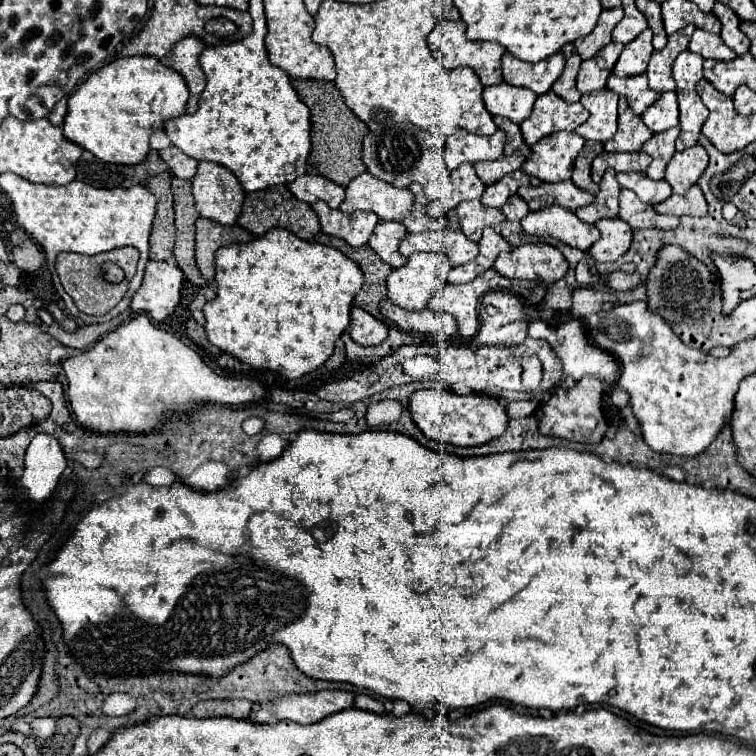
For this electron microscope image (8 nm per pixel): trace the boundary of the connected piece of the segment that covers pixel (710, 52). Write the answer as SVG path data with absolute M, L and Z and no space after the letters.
M696 29L692 39L690 39L690 45L688 45L690 51L702 55L704 59L718 59L718 61L732 61L736 57L736 53L724 45L724 41L720 39L720 35L714 35L714 33L708 33L708 31L702 31L702 29Z

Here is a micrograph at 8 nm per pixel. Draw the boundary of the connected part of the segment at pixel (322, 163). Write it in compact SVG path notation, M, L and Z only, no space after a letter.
M294 79L294 89L298 91L300 99L308 105L312 117L312 153L308 157L308 173L322 175L342 187L350 183L356 175L366 171L362 161L362 139L368 133L366 123L362 123L344 103L342 93L330 81L314 81L314 79Z

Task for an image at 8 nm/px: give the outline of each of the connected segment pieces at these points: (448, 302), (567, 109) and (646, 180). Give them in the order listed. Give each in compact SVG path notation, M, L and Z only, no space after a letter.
M488 269L466 285L446 283L438 293L432 295L430 307L434 311L450 313L458 321L458 333L462 337L474 337L482 323L482 297L488 291L510 287L510 279L502 277L494 269Z
M554 91L538 95L534 111L520 123L526 145L534 145L554 131L574 131L588 119L588 111L580 103L566 103Z
M618 173L616 177L622 187L632 189L640 197L640 201L644 201L648 205L662 203L672 195L672 187L664 179L654 181L642 173Z

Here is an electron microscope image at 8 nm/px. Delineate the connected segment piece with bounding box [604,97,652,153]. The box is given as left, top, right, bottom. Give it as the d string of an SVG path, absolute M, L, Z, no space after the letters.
M620 97L618 105L618 131L616 135L604 143L606 153L616 151L638 151L648 139L652 137L652 131L642 123L640 115L636 115L630 107L626 97Z

